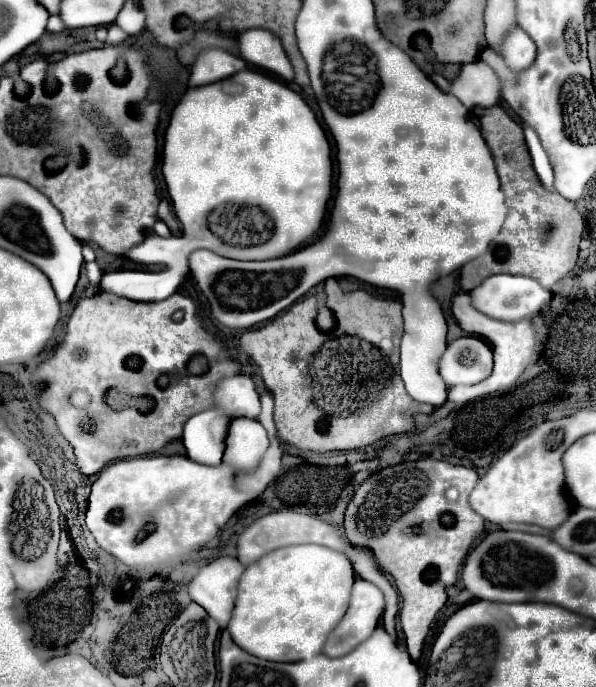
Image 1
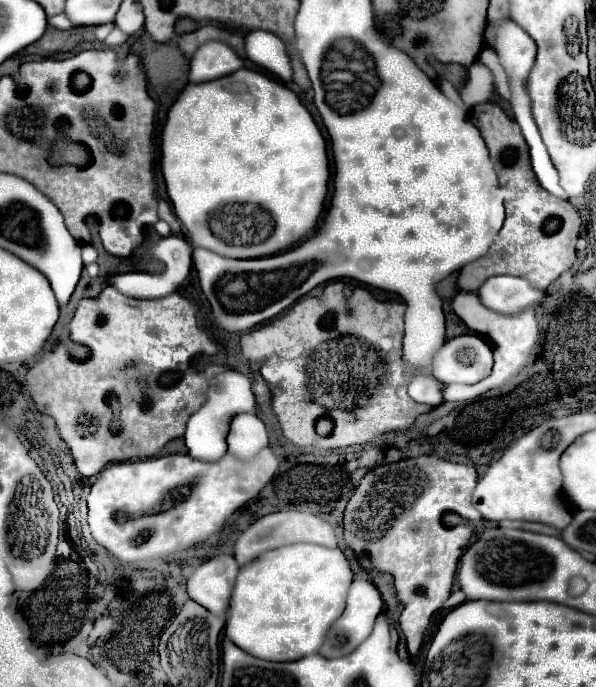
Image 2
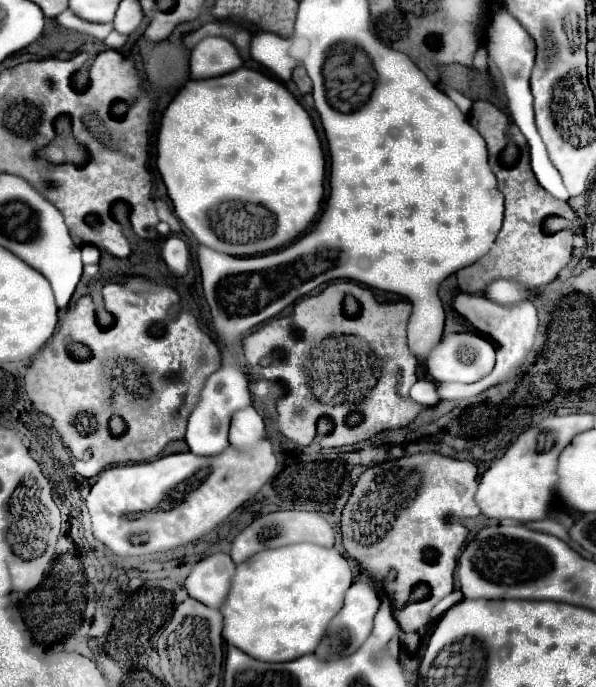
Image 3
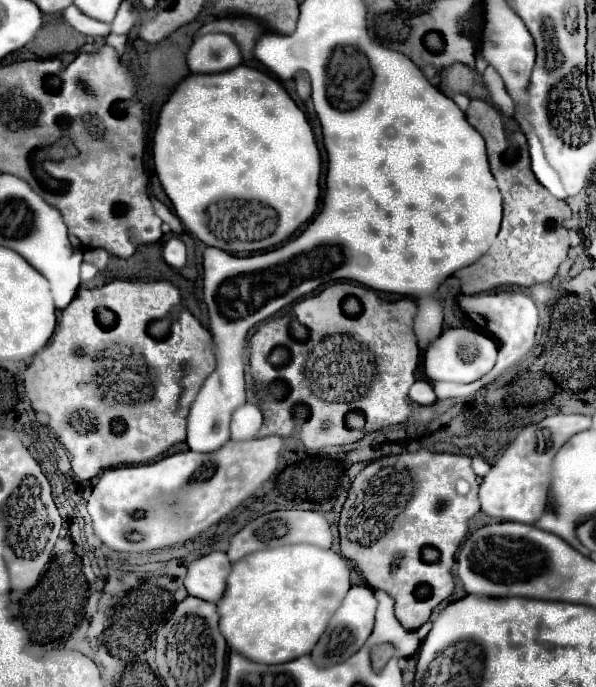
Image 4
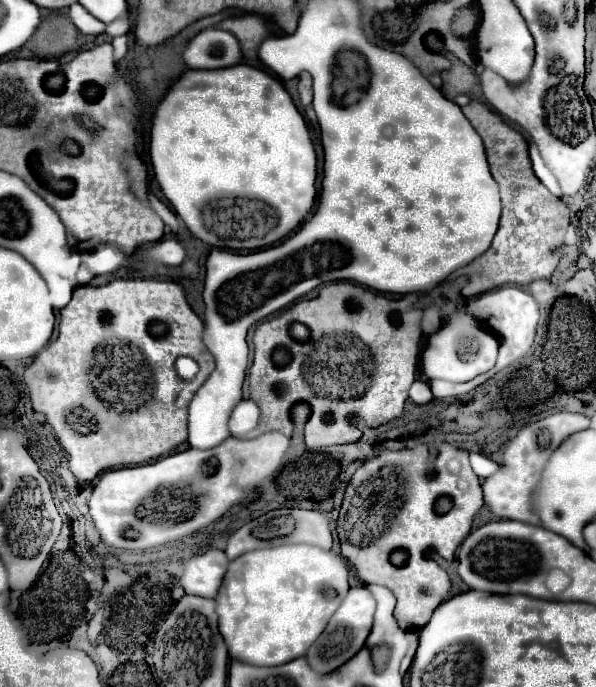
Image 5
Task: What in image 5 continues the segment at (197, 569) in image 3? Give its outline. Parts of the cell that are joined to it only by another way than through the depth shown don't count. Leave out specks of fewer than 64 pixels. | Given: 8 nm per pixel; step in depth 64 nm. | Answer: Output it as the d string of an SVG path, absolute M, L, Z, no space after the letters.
M208 550L190 558L184 564L182 586L186 594L194 596L216 596L216 588L220 588L220 580L224 578L224 568L228 568L228 558L222 550Z

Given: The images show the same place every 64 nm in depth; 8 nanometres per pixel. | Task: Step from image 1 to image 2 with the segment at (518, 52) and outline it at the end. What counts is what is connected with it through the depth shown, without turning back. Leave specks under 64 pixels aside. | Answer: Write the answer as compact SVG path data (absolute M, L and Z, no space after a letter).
M510 18L502 20L496 30L494 52L498 54L500 64L508 74L508 82L512 90L520 90L526 84L528 72L532 70L536 58L534 40Z

